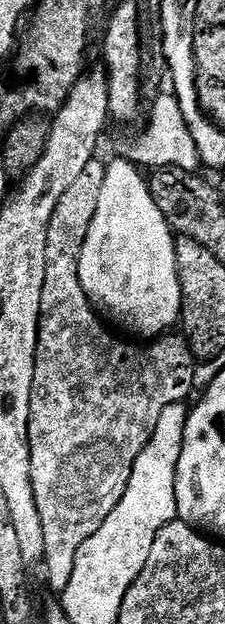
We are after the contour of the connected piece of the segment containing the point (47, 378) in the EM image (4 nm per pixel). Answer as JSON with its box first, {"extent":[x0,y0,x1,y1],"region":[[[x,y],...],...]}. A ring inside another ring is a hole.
{"extent":[28,159,198,594],"region":[[[93,159],[74,179],[74,184],[67,189],[66,195],[58,199],[58,207],[54,207],[54,215],[50,219],[50,227],[46,235],[46,283],[42,291],[42,307],[40,308],[40,338],[36,348],[36,366],[34,367],[34,387],[30,395],[30,427],[28,428],[28,442],[30,443],[30,479],[34,483],[34,499],[38,503],[38,515],[42,515],[42,535],[46,535],[46,551],[44,552],[43,568],[48,568],[48,585],[53,589],[53,594],[63,594],[64,588],[70,583],[70,575],[74,575],[74,563],[80,554],[82,543],[90,539],[106,523],[106,519],[118,507],[122,495],[126,495],[126,487],[130,483],[130,475],[138,455],[150,443],[154,435],[154,427],[158,427],[158,418],[166,407],[179,405],[187,402],[187,398],[193,395],[195,390],[194,373],[198,361],[192,358],[193,350],[190,348],[187,340],[179,341],[176,335],[165,335],[159,339],[149,340],[147,343],[136,343],[140,345],[131,345],[128,341],[123,341],[120,337],[115,337],[106,326],[100,322],[101,314],[97,312],[91,301],[88,300],[86,291],[80,282],[80,256],[82,247],[86,243],[86,235],[90,231],[90,223],[94,219],[94,211],[98,211],[98,195],[102,195],[102,183],[104,182],[105,166],[99,165],[99,160]]]}

